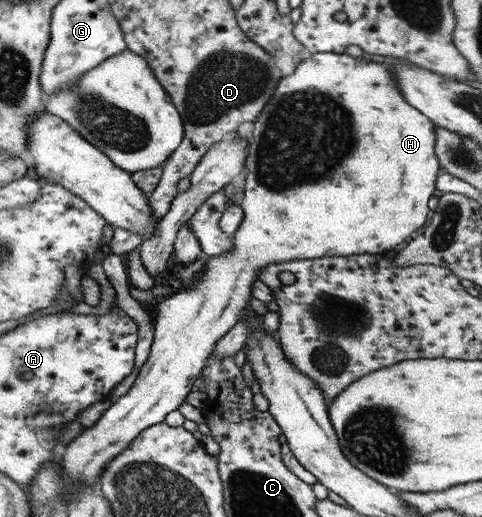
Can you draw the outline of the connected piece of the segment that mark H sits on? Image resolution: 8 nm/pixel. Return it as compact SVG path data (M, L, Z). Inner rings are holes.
M312 53L311 57L301 60L295 66L295 70L290 75L279 78L278 85L273 88L273 94L269 98L269 102L263 106L263 110L256 116L253 122L253 131L251 131L251 140L247 143L247 157L244 160L244 166L247 170L245 173L245 185L243 188L243 198L239 207L242 211L241 223L232 235L232 251L223 253L223 255L209 256L207 263L203 265L201 277L197 281L193 281L189 287L181 287L177 292L171 294L168 298L157 302L154 306L153 318L153 339L150 345L150 350L145 360L145 363L139 368L139 373L133 385L129 390L121 395L111 406L101 412L101 416L97 418L93 425L86 427L83 432L79 432L73 440L66 443L58 451L57 458L59 459L59 471L61 471L61 481L63 481L63 497L65 501L75 495L81 485L83 487L93 487L97 483L103 467L117 455L123 451L133 438L137 437L143 429L147 429L149 425L161 423L165 419L167 413L177 410L177 407L183 403L187 394L191 391L192 384L200 377L201 371L204 369L208 357L213 351L215 342L239 320L243 310L248 307L249 298L251 297L251 285L257 281L257 270L261 266L273 264L277 262L285 262L298 259L315 259L319 257L347 257L347 255L359 254L390 254L395 251L403 241L406 241L415 229L419 229L421 225L427 223L431 211L427 207L429 197L435 191L434 182L438 177L440 170L438 167L437 157L434 150L434 127L431 121L418 113L414 107L409 106L401 97L401 93L397 93L395 87L395 79L391 75L389 65L383 63L375 63L360 57L351 57L345 53Z

